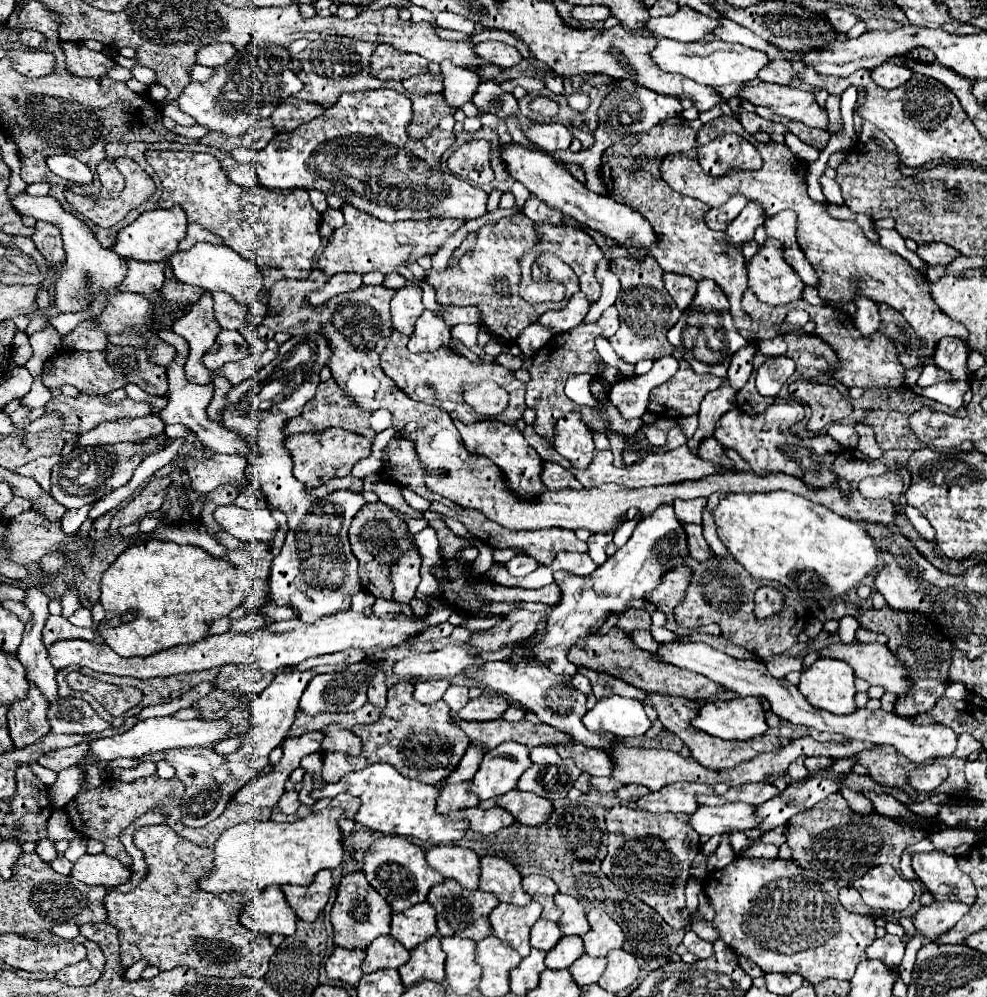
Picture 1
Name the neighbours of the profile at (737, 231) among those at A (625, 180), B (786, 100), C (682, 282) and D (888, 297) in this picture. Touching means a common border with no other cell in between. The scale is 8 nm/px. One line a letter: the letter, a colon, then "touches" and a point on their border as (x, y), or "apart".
A: touches (730, 244)
B: apart
C: apart
D: touches (760, 206)

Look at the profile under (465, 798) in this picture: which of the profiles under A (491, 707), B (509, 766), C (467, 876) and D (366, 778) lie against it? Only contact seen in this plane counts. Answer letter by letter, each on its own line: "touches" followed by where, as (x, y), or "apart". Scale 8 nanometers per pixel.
A: apart
B: touches (473, 792)
C: apart
D: touches (435, 806)

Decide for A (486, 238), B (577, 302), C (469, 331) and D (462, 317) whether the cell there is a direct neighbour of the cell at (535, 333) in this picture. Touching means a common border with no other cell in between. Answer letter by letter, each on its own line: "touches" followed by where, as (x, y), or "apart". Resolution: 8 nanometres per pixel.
A: touches (523, 330)
B: touches (545, 326)
C: apart
D: apart

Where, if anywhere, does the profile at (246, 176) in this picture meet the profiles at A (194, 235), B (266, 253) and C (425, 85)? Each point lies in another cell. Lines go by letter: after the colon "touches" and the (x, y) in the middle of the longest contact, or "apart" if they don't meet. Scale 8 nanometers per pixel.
A: apart
B: touches (228, 176)
C: apart

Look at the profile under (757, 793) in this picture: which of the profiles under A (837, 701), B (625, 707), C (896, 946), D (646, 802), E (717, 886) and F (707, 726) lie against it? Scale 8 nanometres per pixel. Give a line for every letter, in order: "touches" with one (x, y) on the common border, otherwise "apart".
A: apart
B: apart
C: apart
D: touches (702, 794)
E: apart
F: apart

